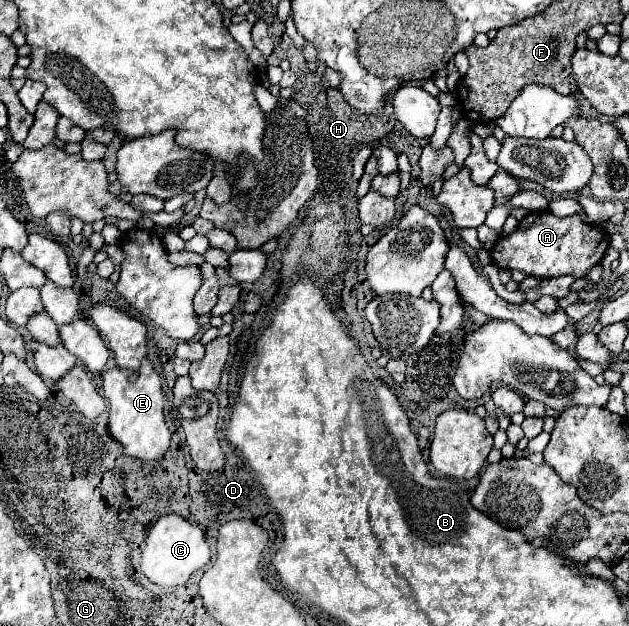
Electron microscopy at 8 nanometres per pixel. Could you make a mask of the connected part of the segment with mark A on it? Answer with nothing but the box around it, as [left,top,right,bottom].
[491,210,609,278]

